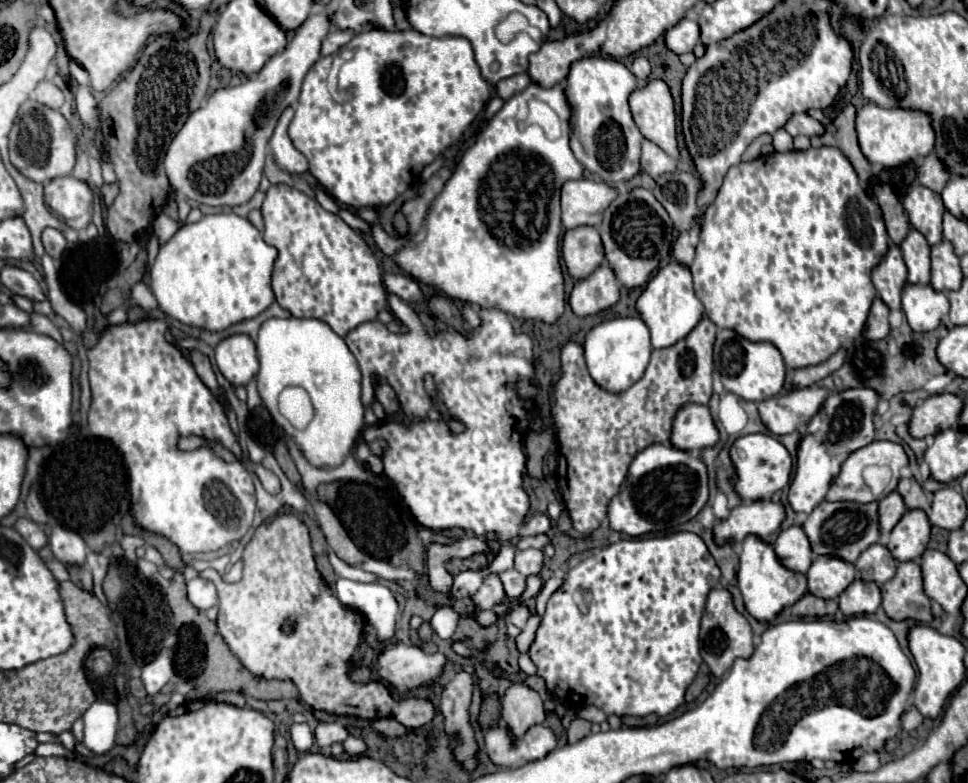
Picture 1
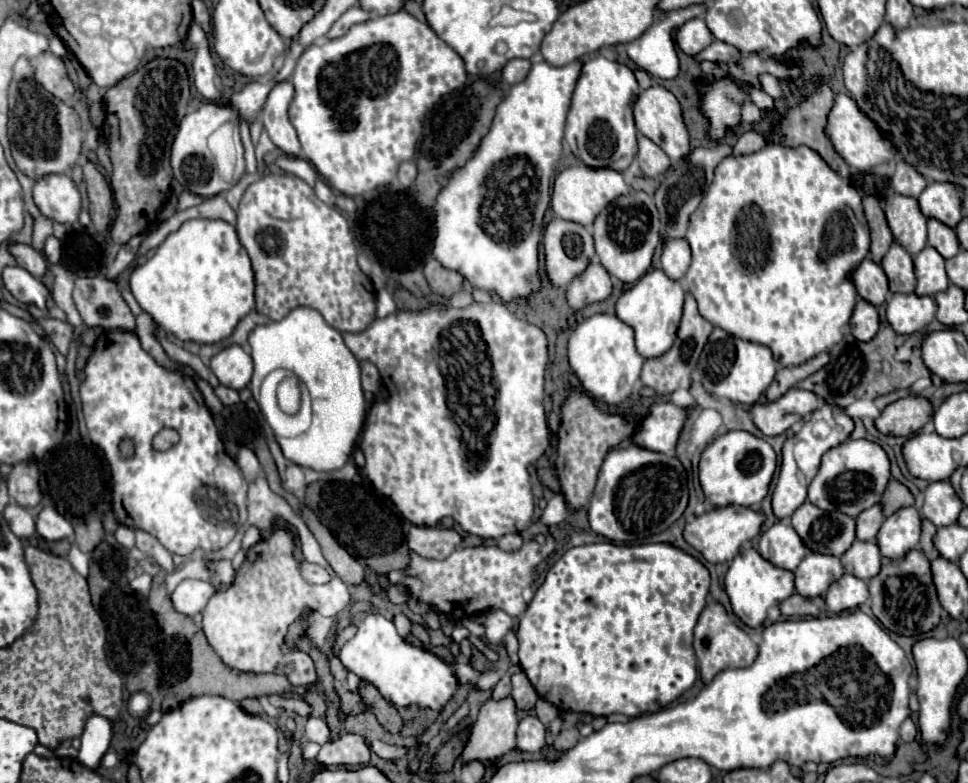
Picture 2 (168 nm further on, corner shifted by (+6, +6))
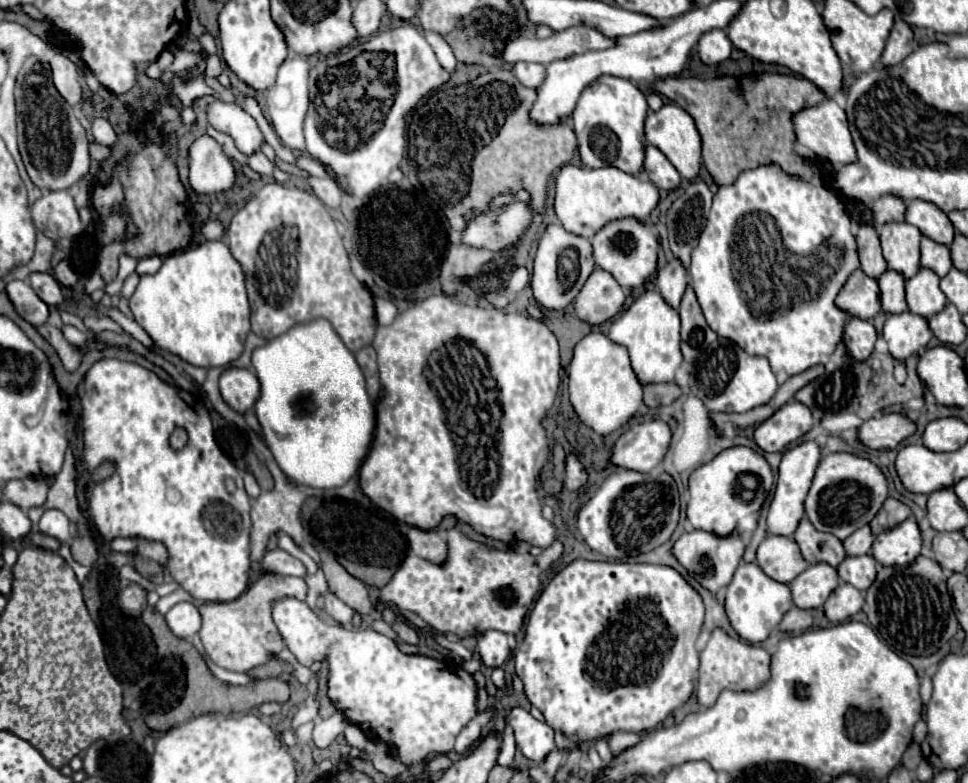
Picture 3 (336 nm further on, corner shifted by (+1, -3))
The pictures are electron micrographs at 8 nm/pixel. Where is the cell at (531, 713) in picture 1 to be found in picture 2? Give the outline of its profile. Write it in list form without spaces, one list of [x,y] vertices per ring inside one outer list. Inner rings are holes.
[[[504,698],[500,702],[488,700],[480,712],[478,718],[470,730],[470,736],[464,744],[464,750],[458,758],[458,766],[464,766],[472,760],[476,762],[486,762],[486,760],[496,760],[500,756],[504,756],[510,750],[516,750],[516,728],[518,728],[518,714],[516,714],[516,706],[512,698]]]

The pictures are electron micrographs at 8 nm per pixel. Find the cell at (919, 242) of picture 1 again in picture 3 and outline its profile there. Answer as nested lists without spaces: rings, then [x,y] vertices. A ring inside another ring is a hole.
[[[885,271],[879,279],[879,289],[881,289],[881,305],[885,313],[903,313],[907,311],[905,303],[905,279],[897,275],[897,271]]]

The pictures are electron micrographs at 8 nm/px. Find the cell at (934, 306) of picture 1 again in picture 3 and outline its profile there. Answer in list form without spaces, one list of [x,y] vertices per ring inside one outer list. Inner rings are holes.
[[[911,311],[889,315],[883,327],[883,339],[889,345],[889,353],[899,361],[915,355],[931,337],[933,333],[929,331],[927,319],[921,319],[921,315],[913,315]]]

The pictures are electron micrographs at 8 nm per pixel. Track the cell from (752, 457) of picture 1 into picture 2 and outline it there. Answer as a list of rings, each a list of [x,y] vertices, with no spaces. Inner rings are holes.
[[[732,430],[718,436],[700,456],[698,478],[708,504],[716,508],[744,506],[758,508],[762,498],[768,494],[770,480],[776,470],[776,454],[768,442],[752,436],[750,432]]]

